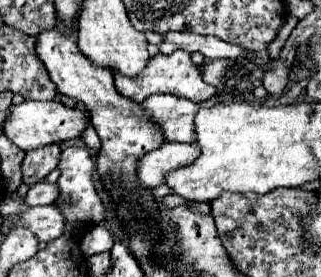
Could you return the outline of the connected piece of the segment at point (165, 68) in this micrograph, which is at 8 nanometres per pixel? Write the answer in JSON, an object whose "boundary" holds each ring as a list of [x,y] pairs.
{"boundary":[[[175,51],[171,55],[163,55],[163,53],[157,53],[155,57],[151,57],[147,61],[147,69],[143,69],[143,73],[139,73],[139,77],[135,81],[131,81],[129,77],[119,77],[119,73],[115,75],[115,87],[117,91],[127,97],[127,99],[133,99],[133,101],[145,101],[149,95],[155,95],[155,93],[169,93],[169,95],[175,95],[175,97],[183,97],[183,99],[189,99],[193,103],[203,103],[207,99],[211,99],[217,89],[207,85],[203,79],[201,79],[201,73],[199,69],[191,63],[191,55],[185,53],[185,51]]]}

